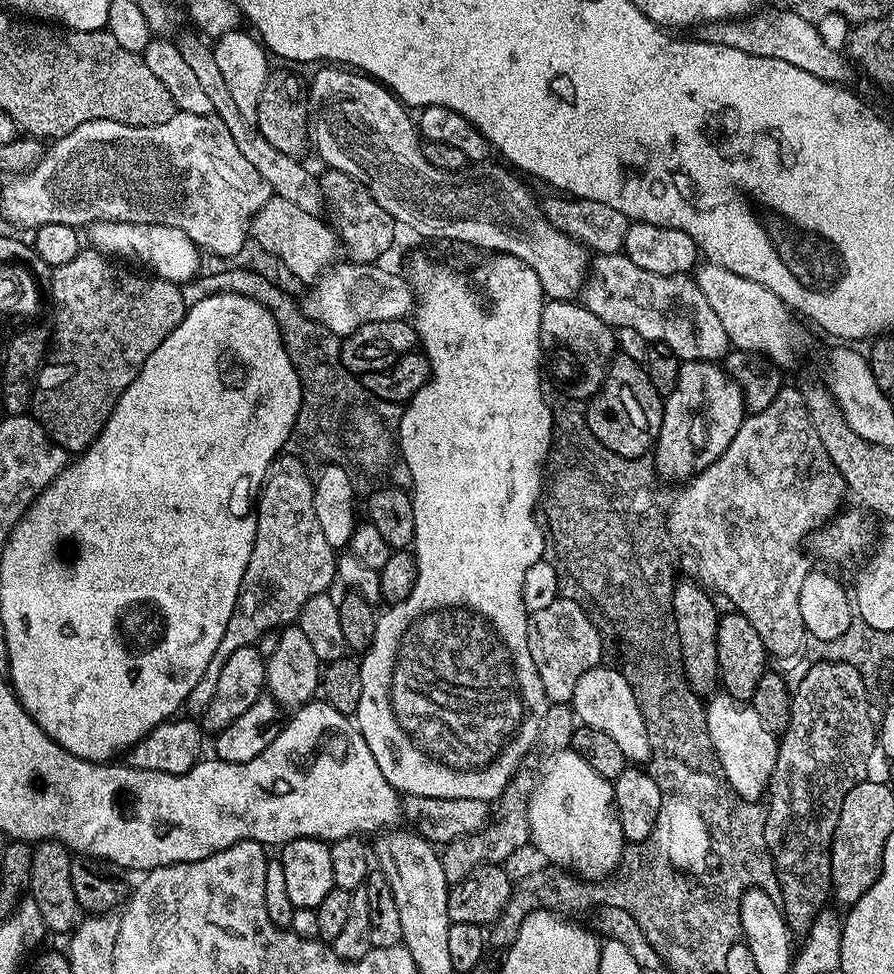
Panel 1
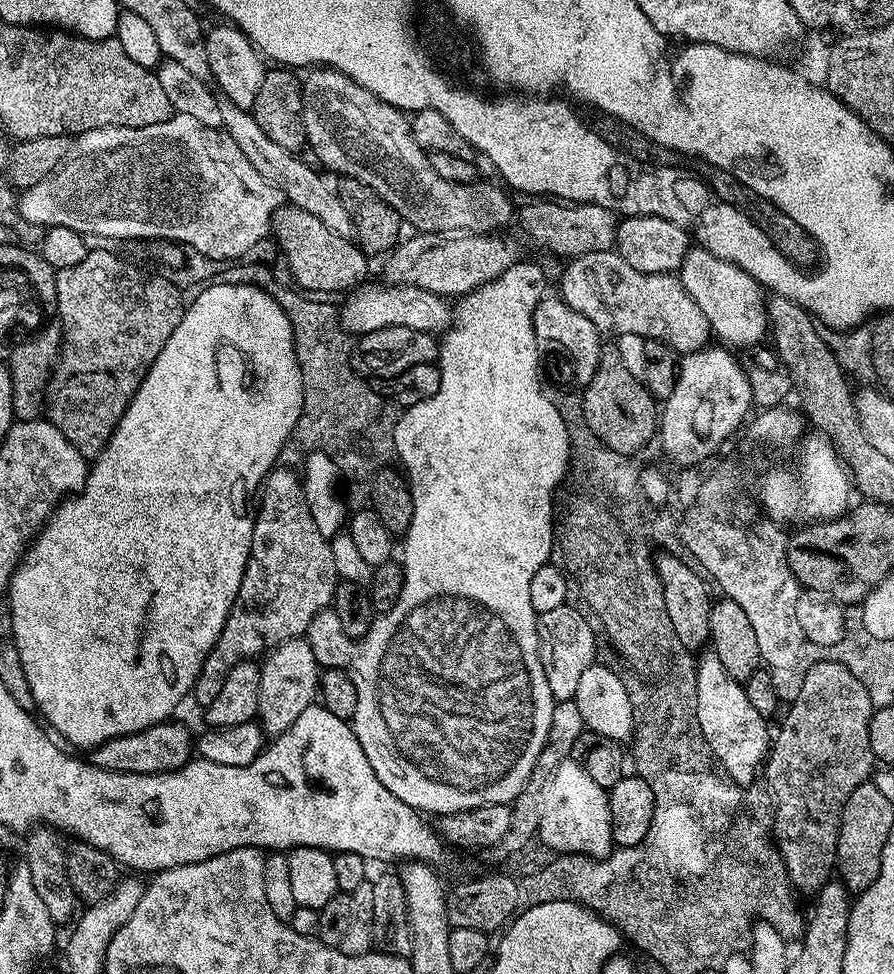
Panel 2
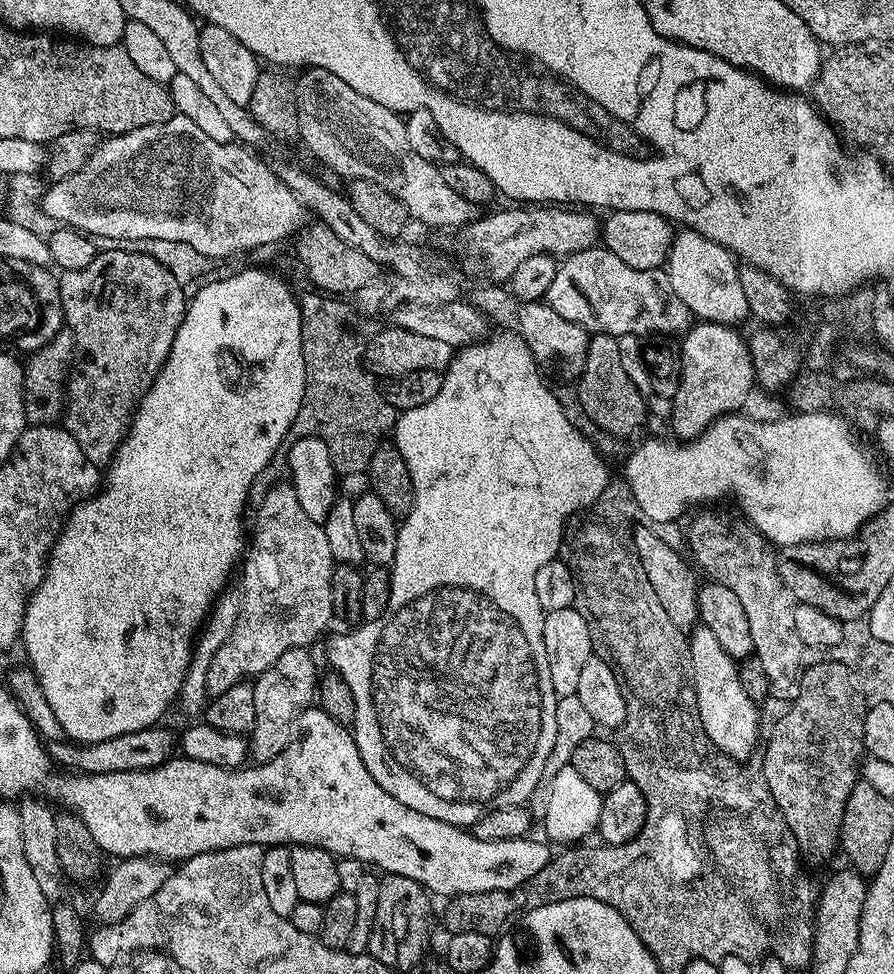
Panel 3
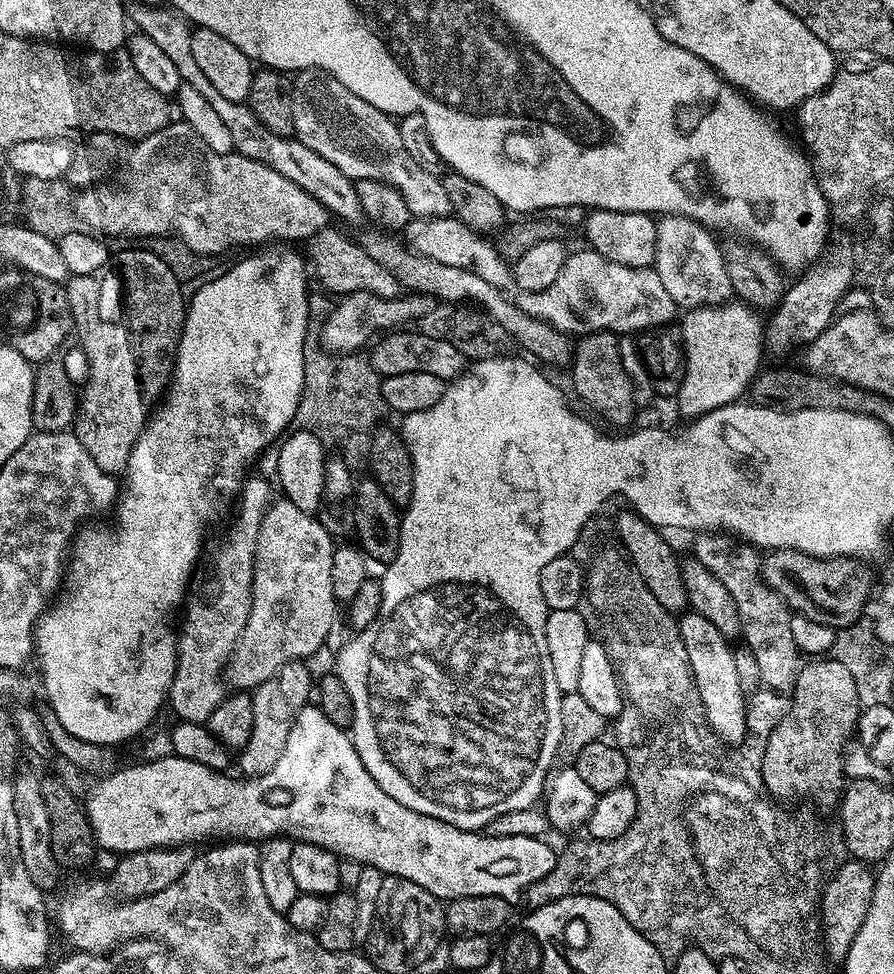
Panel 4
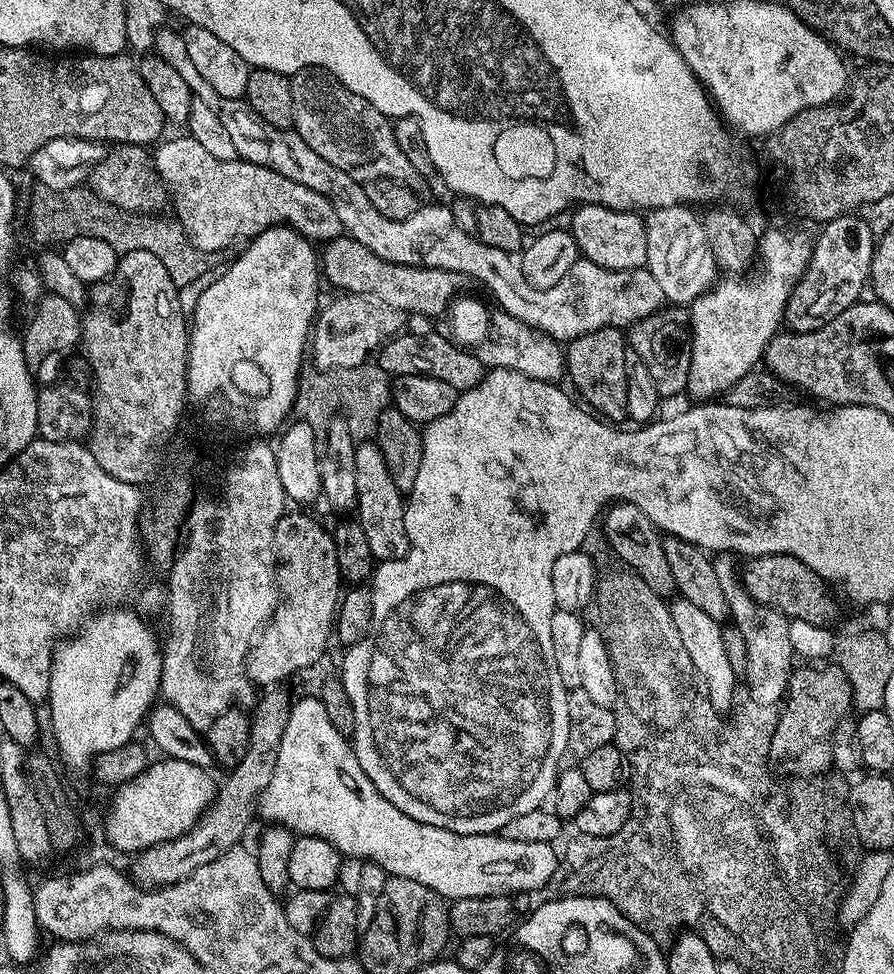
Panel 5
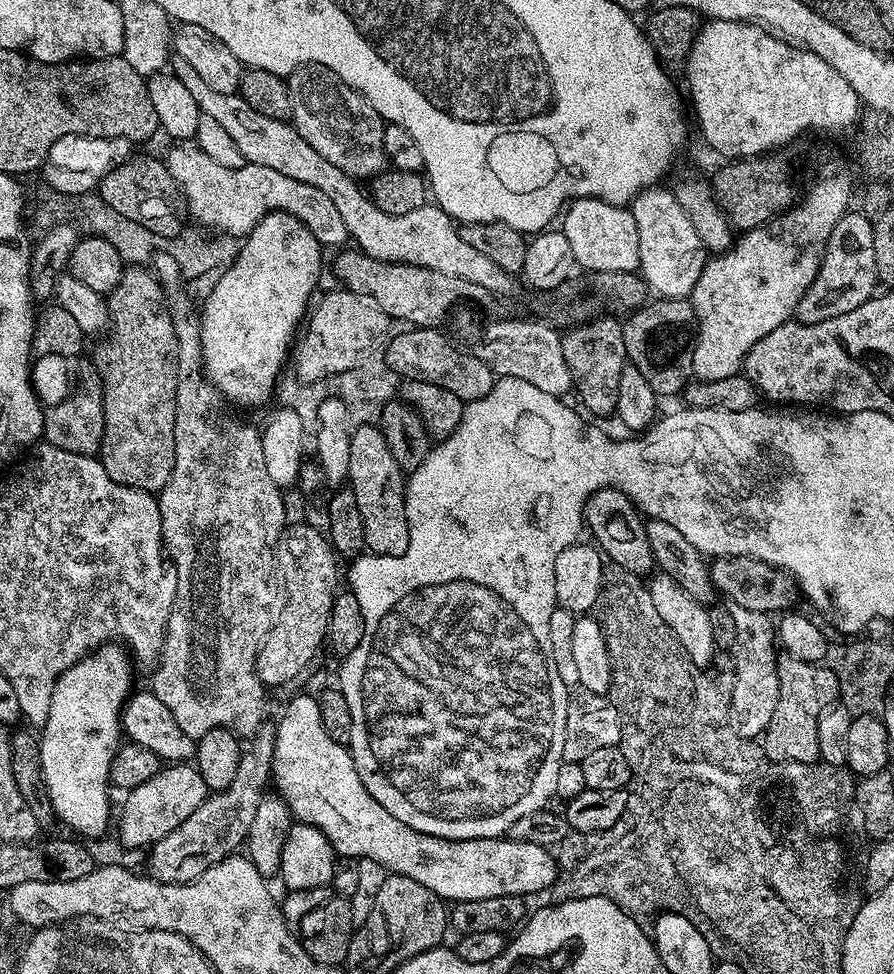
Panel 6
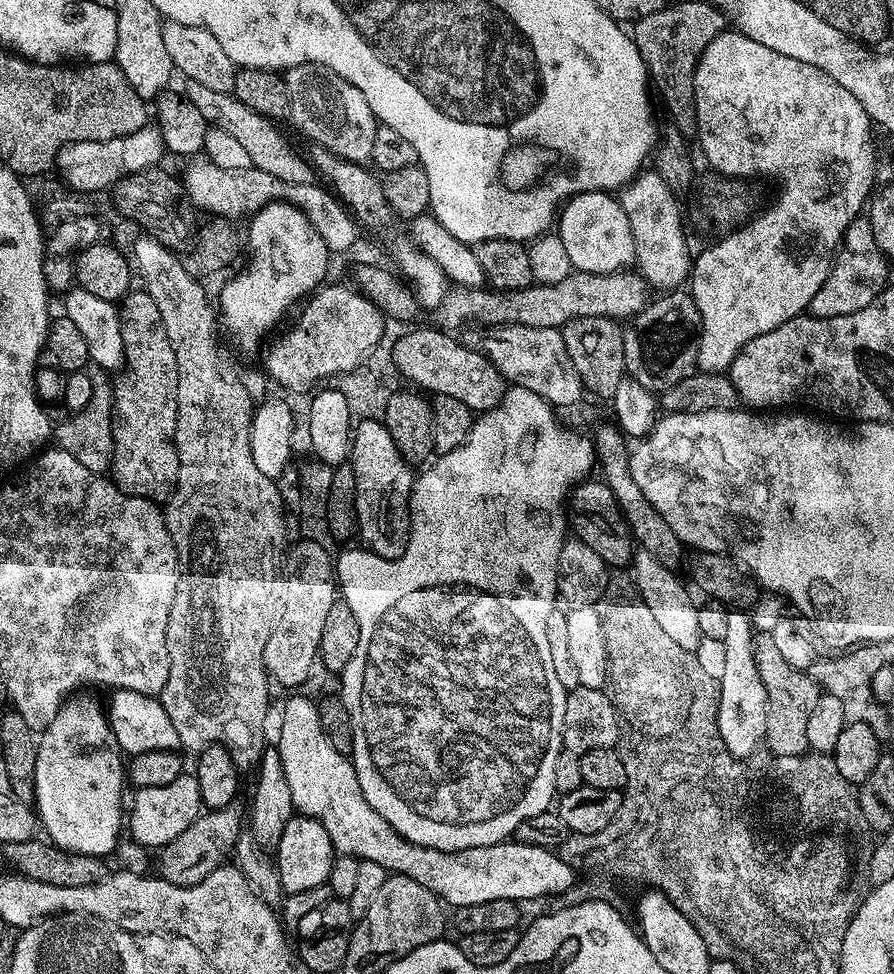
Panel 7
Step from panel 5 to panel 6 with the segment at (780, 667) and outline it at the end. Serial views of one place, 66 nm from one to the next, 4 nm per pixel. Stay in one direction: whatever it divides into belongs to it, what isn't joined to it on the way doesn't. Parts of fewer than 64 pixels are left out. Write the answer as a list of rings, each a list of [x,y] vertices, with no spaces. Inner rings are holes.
[[[733,603],[730,623],[736,631],[734,653],[736,652],[736,681],[730,691],[730,710],[733,724],[747,740],[759,741],[770,726],[770,718],[774,718],[774,710],[778,706],[780,679],[776,669],[778,641],[776,624],[767,612],[751,612],[742,605]]]

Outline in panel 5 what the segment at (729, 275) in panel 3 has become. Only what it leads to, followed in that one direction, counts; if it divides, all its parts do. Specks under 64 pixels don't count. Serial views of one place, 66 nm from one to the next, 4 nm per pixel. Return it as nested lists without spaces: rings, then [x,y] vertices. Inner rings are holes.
[[[683,204],[653,208],[643,217],[646,232],[647,270],[654,276],[658,286],[662,286],[665,301],[676,304],[691,305],[702,293],[707,292],[718,280],[718,269],[710,246],[706,246],[706,232],[702,230],[700,217],[691,207]]]

